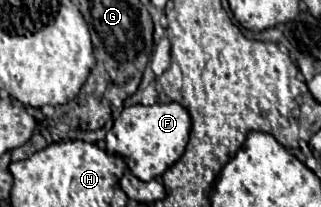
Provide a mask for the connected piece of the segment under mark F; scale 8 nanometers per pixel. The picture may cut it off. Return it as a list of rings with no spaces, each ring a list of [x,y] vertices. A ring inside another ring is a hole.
[[[156,103],[150,107],[132,105],[122,111],[112,129],[106,133],[106,149],[120,155],[138,179],[150,181],[160,177],[182,157],[188,143],[190,127],[192,119],[180,103]]]

